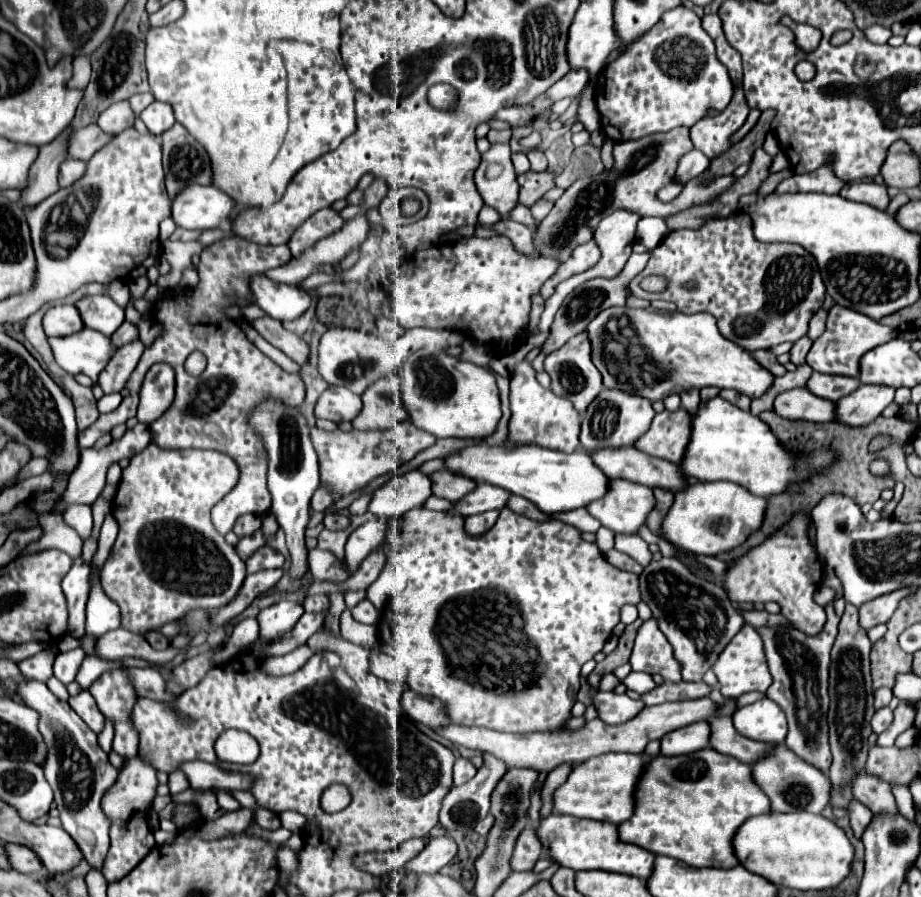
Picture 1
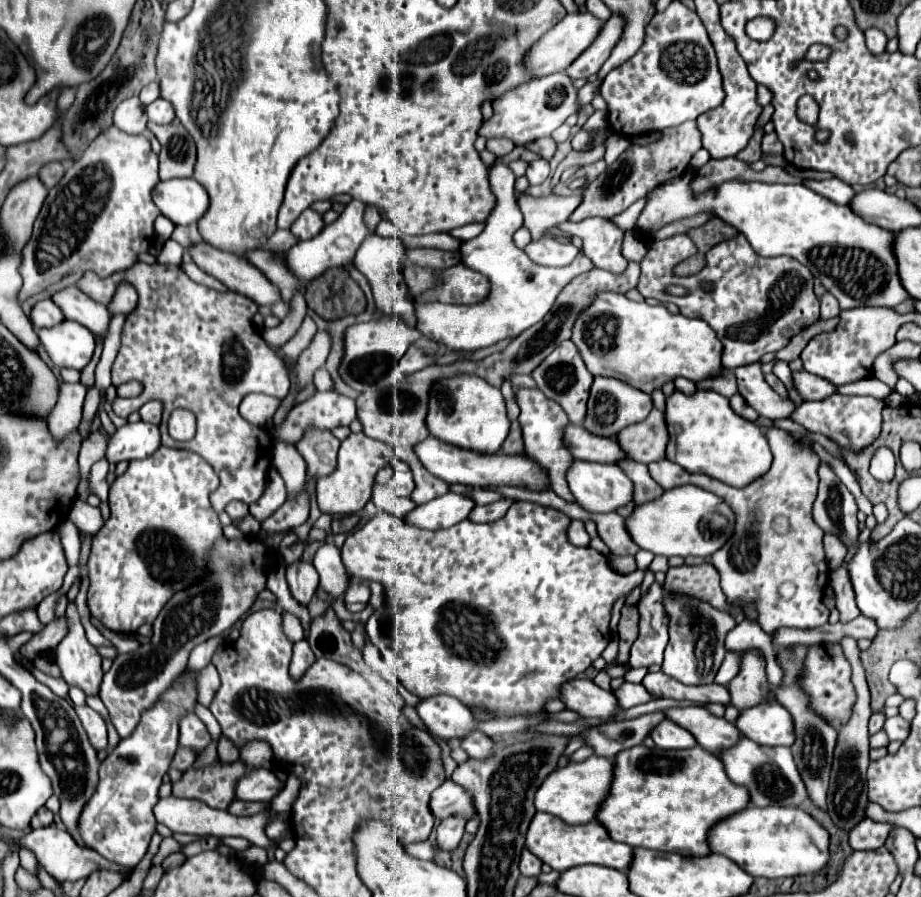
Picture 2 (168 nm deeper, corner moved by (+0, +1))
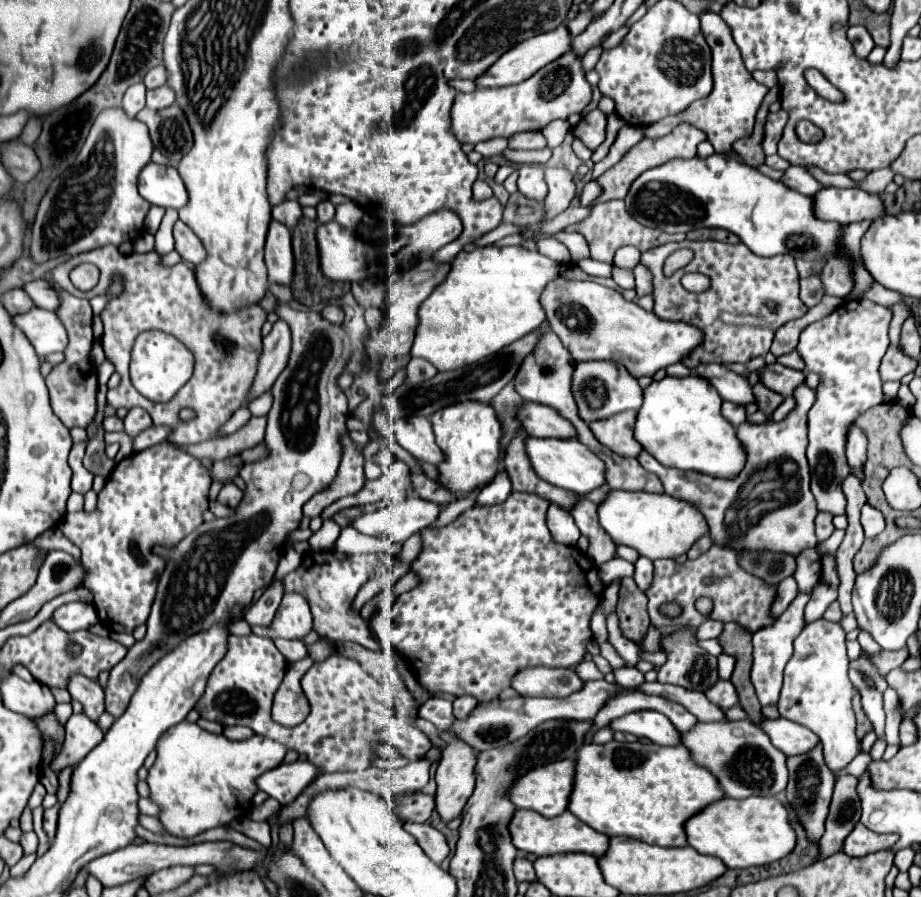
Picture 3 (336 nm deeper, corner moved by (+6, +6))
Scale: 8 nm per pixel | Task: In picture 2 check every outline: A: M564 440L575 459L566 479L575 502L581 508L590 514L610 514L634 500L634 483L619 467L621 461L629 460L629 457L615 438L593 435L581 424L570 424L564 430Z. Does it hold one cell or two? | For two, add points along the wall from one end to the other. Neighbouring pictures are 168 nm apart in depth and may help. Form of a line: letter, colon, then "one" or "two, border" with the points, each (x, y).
A: two, border (575, 460), (616, 464), (618, 466)

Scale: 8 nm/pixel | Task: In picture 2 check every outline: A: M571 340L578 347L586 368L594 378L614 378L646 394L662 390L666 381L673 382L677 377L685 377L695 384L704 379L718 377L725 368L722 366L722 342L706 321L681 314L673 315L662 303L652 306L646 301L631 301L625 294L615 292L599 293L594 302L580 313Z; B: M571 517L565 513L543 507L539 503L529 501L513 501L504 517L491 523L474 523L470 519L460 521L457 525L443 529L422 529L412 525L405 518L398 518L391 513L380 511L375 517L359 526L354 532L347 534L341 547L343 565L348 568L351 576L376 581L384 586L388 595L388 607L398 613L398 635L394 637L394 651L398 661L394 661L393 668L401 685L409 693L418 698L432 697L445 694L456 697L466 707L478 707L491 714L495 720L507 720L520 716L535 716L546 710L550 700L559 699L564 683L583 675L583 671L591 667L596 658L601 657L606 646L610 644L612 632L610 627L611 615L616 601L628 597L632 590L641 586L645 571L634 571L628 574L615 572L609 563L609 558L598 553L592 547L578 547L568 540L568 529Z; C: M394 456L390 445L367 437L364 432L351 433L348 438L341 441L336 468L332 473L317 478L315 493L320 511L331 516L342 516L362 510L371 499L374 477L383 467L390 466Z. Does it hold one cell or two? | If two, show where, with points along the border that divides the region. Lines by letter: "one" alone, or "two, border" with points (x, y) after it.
A: one
B: one
C: one

